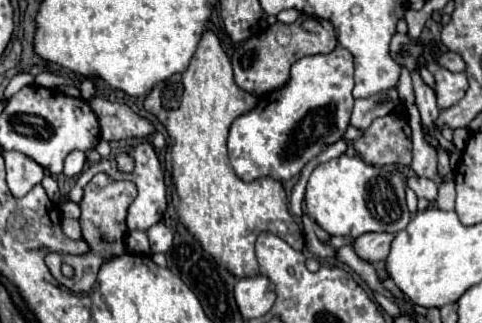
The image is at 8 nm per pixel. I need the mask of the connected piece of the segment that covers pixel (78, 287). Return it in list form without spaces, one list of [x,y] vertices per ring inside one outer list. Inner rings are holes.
[[[98,173],[96,177],[90,179],[90,183],[84,187],[84,197],[80,201],[80,225],[82,225],[82,235],[84,241],[90,245],[90,251],[86,255],[56,255],[48,253],[46,255],[46,265],[52,271],[54,279],[62,285],[66,285],[74,293],[88,293],[92,285],[96,283],[96,273],[108,257],[116,257],[124,253],[124,235],[126,235],[126,209],[130,201],[134,201],[138,189],[134,189],[132,181],[112,181],[104,173]],[[68,263],[74,267],[74,277],[66,279],[60,273],[60,265]]]

